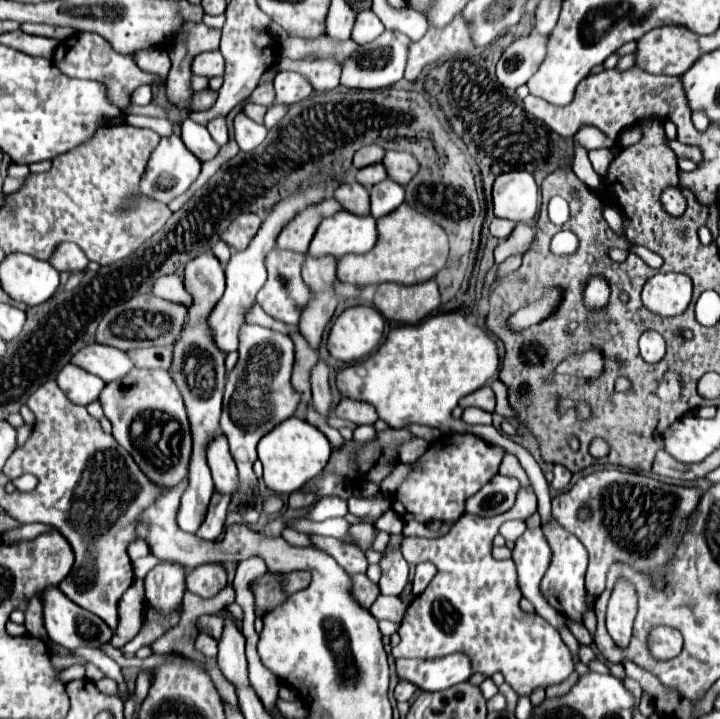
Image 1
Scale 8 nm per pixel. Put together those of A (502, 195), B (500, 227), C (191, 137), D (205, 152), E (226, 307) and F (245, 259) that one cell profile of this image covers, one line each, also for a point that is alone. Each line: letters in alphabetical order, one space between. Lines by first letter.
A
B
C D
E F

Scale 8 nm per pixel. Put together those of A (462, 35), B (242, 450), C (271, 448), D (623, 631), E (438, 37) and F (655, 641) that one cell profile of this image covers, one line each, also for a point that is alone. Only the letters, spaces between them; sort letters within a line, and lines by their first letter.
A E
B
C
D
F

